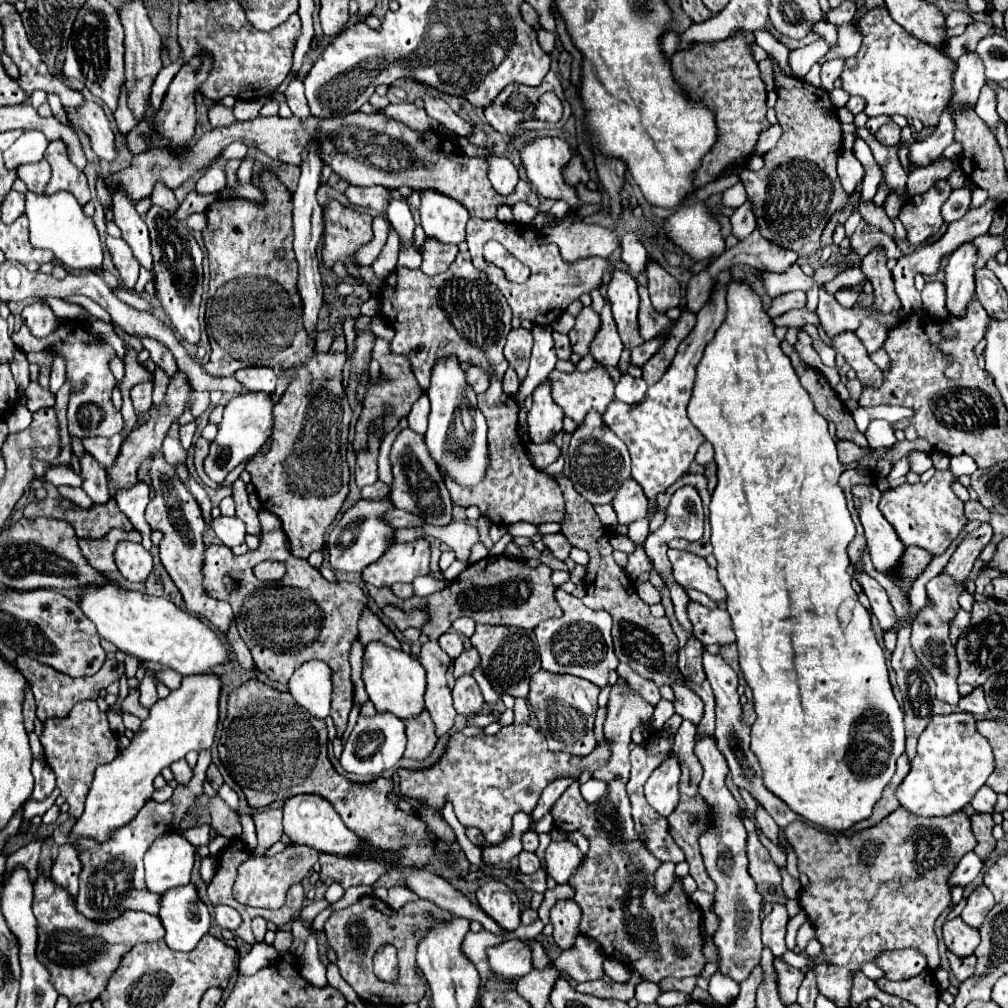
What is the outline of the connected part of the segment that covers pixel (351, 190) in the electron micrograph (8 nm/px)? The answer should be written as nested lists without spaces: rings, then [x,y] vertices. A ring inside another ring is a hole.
[[[349,186],[347,188],[347,199],[355,205],[361,205],[361,207],[369,207],[373,211],[385,211],[387,209],[387,201],[391,199],[389,195],[389,189],[385,189],[383,186],[372,187],[356,187]]]

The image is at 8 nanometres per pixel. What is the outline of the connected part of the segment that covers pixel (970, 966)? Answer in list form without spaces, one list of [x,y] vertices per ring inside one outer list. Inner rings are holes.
[[[947,951],[947,957],[949,957],[949,963],[951,963],[951,971],[959,981],[965,981],[969,975],[973,975],[973,969],[975,969],[975,963],[977,963],[975,955],[959,959],[957,955],[951,955],[951,951]]]

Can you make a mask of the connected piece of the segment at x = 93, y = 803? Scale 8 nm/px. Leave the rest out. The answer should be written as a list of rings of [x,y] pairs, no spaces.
[[[187,675],[181,681],[181,687],[171,691],[165,699],[159,699],[151,707],[151,715],[141,723],[141,729],[131,739],[131,745],[107,763],[97,767],[95,779],[91,783],[85,811],[77,819],[69,843],[73,845],[75,835],[91,835],[101,841],[107,835],[129,823],[135,813],[151,799],[153,779],[161,773],[163,767],[169,767],[173,761],[183,759],[189,751],[209,749],[219,721],[219,697],[223,681],[219,675]]]

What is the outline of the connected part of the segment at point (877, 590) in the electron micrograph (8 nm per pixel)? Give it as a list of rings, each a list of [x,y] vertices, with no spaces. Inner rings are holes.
[[[851,563],[851,567],[853,567],[853,579],[861,585],[863,593],[865,593],[865,595],[869,597],[869,601],[871,601],[871,613],[877,617],[879,627],[881,627],[883,631],[891,629],[891,627],[895,625],[897,617],[895,617],[895,611],[893,611],[893,607],[891,607],[891,603],[889,603],[889,599],[887,599],[885,589],[883,589],[873,577],[869,577],[869,575],[863,573],[863,571],[859,571],[853,563]]]

